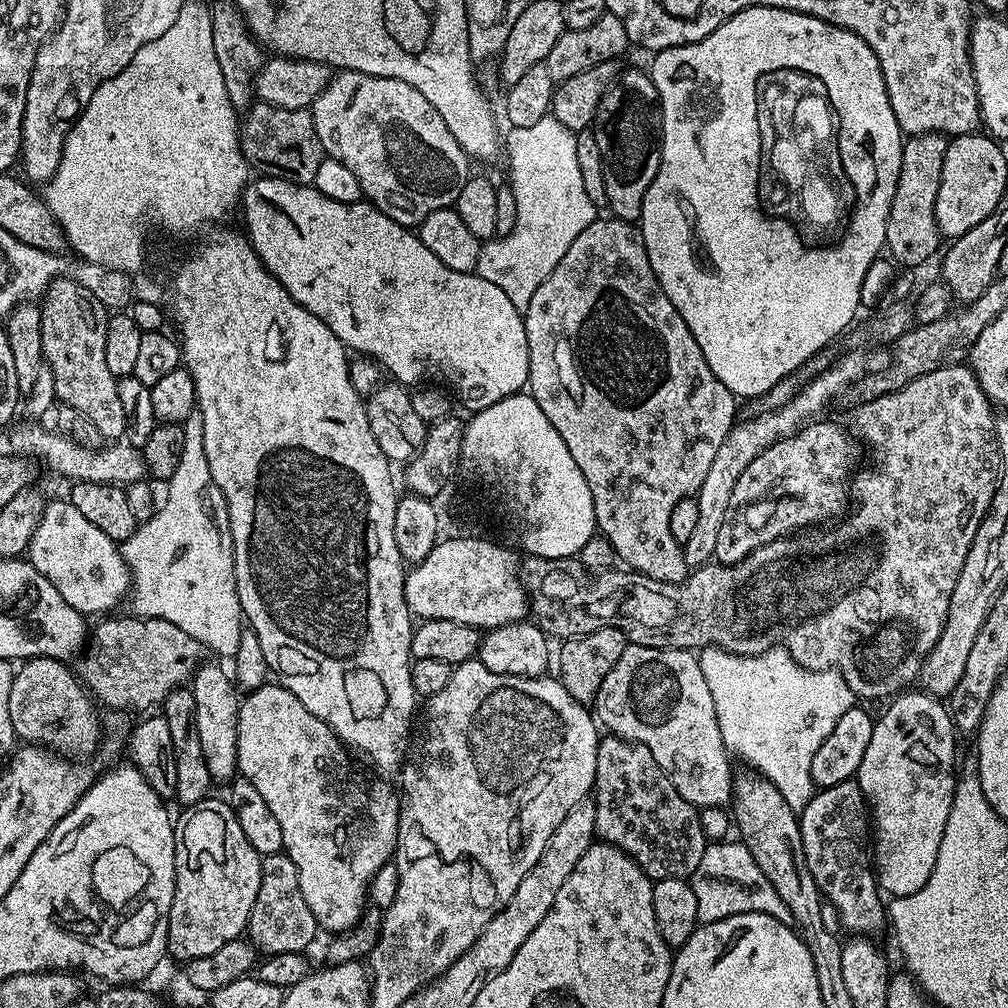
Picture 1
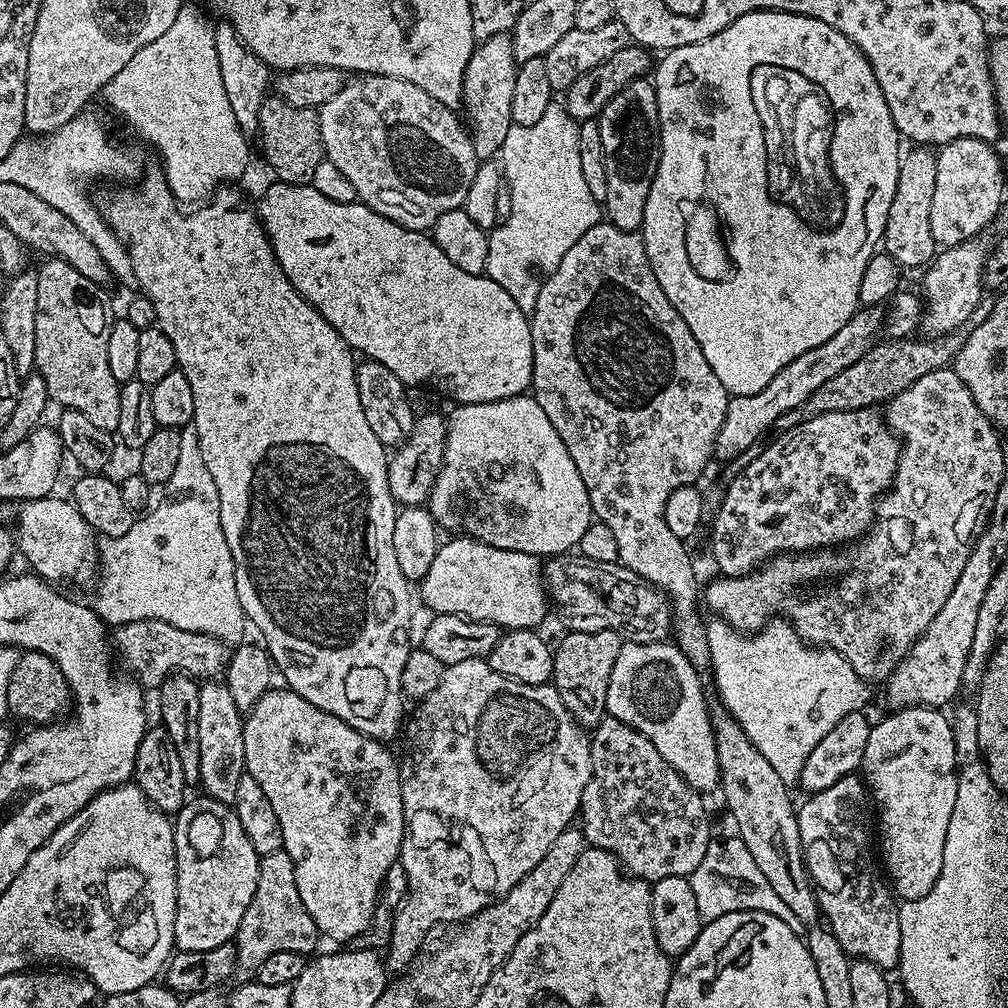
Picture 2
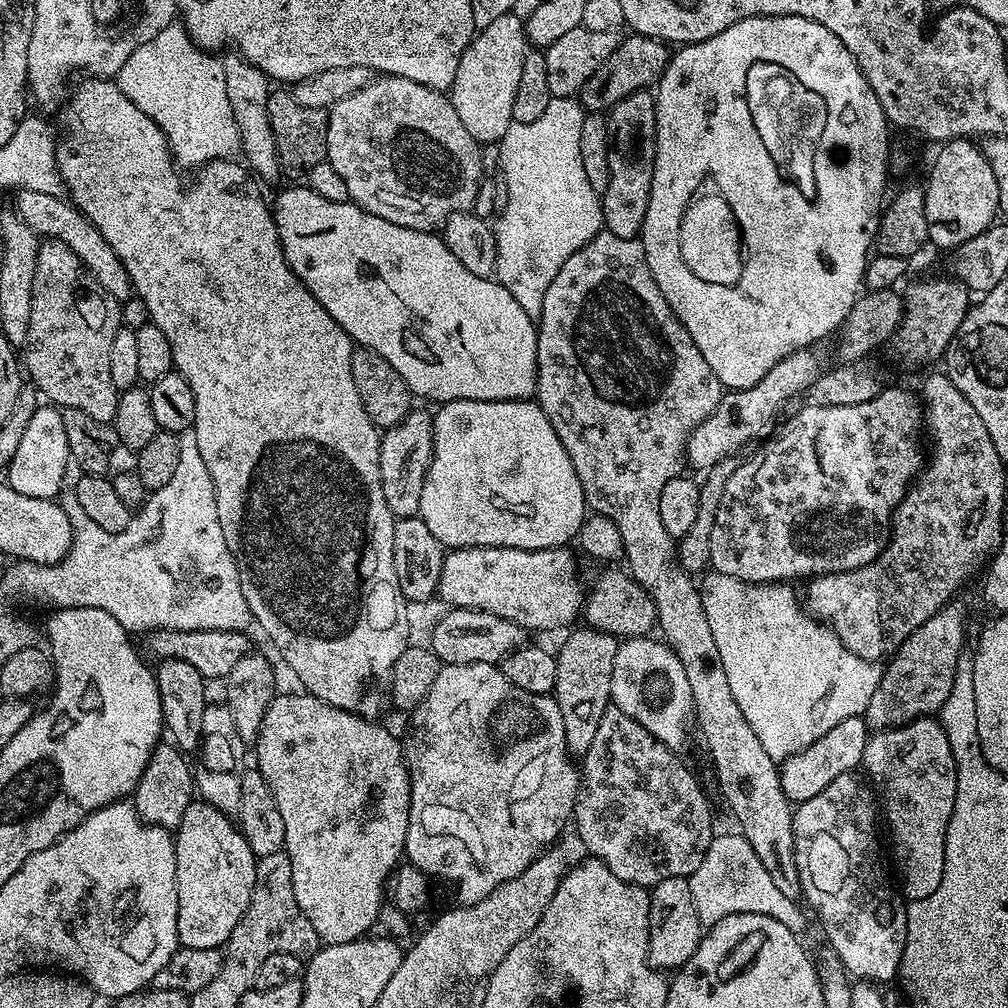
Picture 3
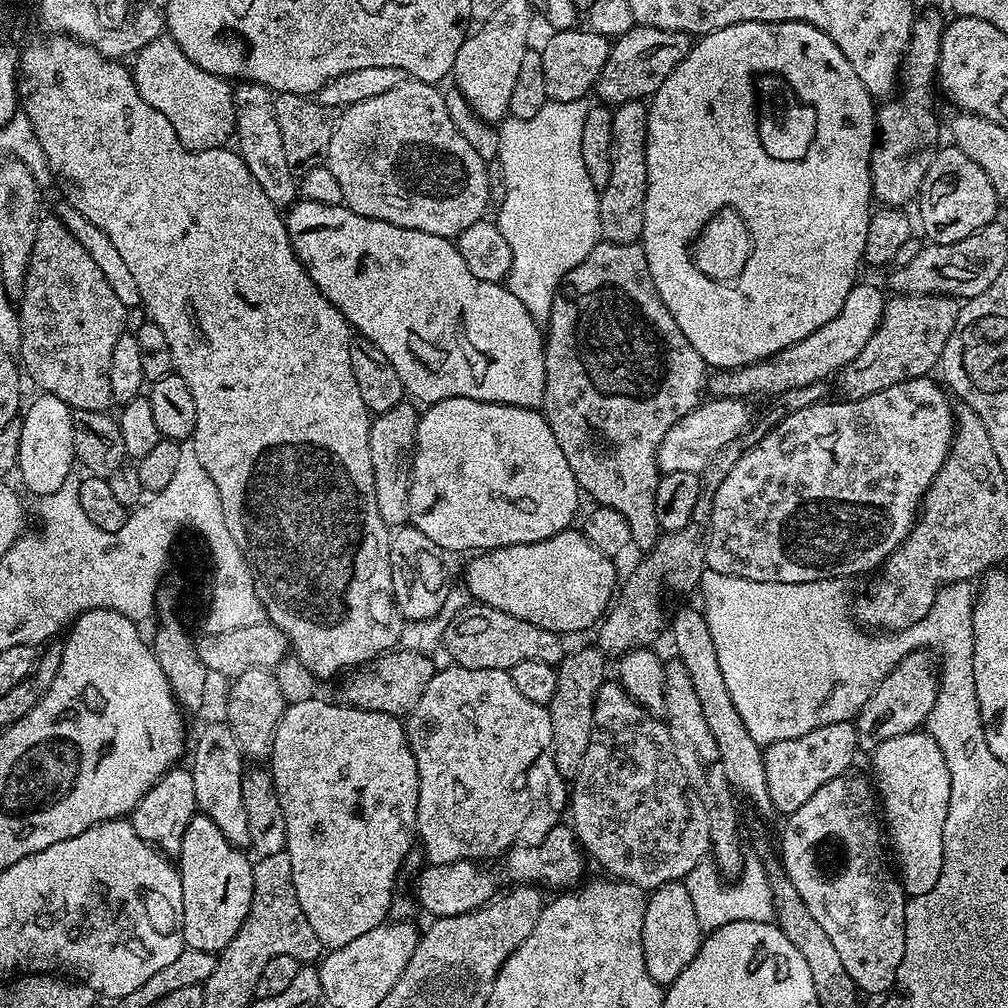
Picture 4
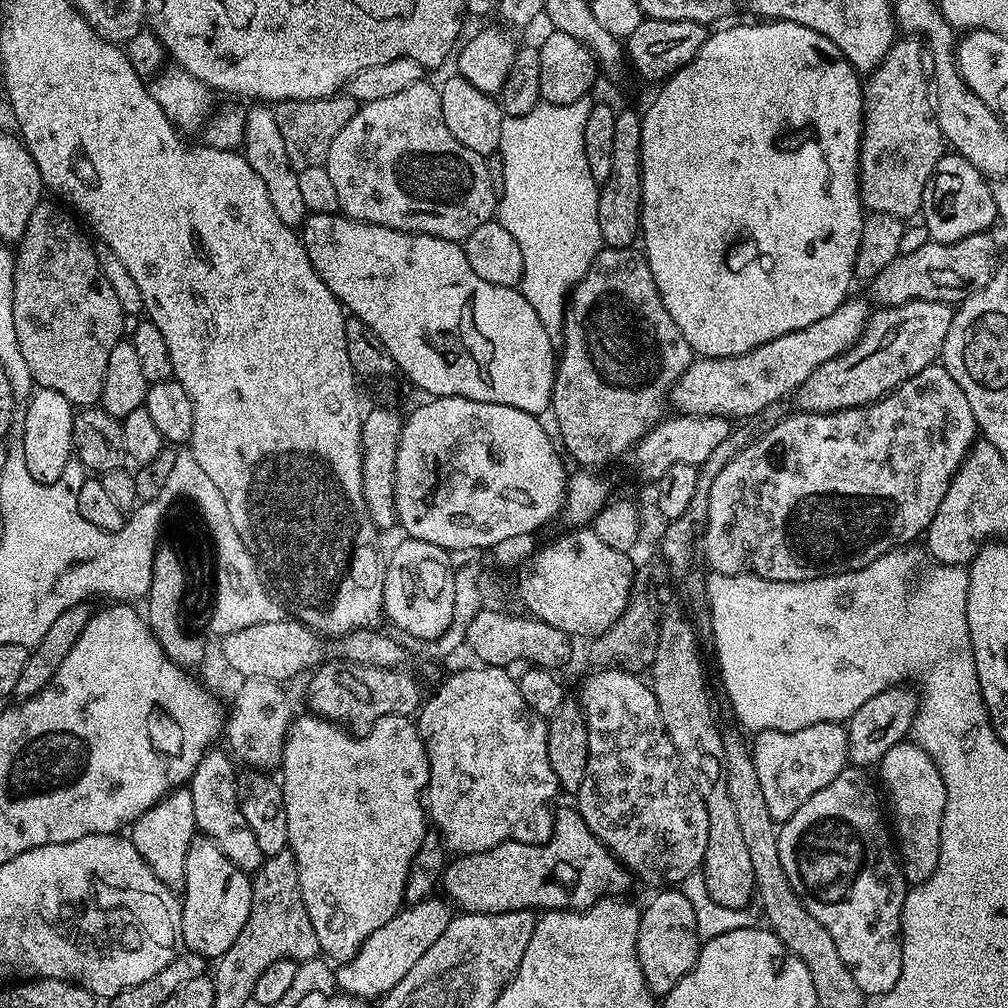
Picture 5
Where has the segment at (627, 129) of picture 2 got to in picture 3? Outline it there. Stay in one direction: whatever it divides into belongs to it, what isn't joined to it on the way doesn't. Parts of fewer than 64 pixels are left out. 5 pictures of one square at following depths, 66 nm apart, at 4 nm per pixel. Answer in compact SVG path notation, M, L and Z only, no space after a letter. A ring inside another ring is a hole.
M651 91L635 92L618 102L607 113L608 157L610 158L610 186L602 193L600 209L604 215L603 227L618 238L637 239L643 233L646 206L650 206L650 186L654 178L656 157L656 97Z

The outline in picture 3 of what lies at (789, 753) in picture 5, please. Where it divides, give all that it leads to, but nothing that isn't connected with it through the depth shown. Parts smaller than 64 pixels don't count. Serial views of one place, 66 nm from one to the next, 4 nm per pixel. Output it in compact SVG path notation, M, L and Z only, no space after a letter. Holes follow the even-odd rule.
M863 716L838 720L834 730L826 730L826 734L818 738L818 742L814 742L798 754L789 756L779 765L780 782L786 798L791 800L793 805L802 805L810 798L814 798L814 794L822 794L822 790L826 790L826 786L830 786L834 778L859 769L869 739L870 729L865 724Z

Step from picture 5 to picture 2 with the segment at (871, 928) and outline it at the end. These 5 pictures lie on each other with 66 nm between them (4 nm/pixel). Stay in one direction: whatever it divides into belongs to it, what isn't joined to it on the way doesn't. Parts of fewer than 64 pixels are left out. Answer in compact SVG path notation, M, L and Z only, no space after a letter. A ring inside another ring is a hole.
M856 774L838 778L834 786L826 786L826 790L811 793L807 799L798 808L798 830L802 838L804 864L808 868L812 886L816 889L816 901L820 903L820 911L828 931L834 934L834 938L838 938L848 957L869 960L871 964L885 970L895 969L900 963L902 950L902 926L898 926L900 904L886 883L874 855L874 828L873 825L872 828L868 825L870 793L863 779Z

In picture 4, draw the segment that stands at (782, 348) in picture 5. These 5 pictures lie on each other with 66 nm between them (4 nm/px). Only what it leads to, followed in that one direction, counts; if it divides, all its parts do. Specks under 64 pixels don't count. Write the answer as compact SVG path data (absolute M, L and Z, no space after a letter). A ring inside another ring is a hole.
M863 282L853 284L850 294L846 294L846 302L842 302L842 310L837 316L830 318L826 326L802 338L802 342L794 342L789 348L775 352L773 356L768 356L764 360L741 368L717 371L710 380L711 395L716 398L721 396L767 398L791 388L819 384L835 377L850 362L854 362L858 354L862 354L866 342L870 342L874 330L878 330L882 322L885 303L886 296L883 296L874 285Z

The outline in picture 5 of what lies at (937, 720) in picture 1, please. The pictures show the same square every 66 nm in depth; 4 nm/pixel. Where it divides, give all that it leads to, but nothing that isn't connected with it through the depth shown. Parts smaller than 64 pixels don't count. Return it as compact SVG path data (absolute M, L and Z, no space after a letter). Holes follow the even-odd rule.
M901 742L886 750L878 771L887 807L888 804L892 807L892 816L896 819L894 836L895 839L896 836L900 839L898 863L904 879L912 886L921 884L923 880L930 878L930 874L934 874L938 864L942 814L946 808L946 788L942 776L938 766L934 766L930 754L926 754L926 750L919 748L915 742Z

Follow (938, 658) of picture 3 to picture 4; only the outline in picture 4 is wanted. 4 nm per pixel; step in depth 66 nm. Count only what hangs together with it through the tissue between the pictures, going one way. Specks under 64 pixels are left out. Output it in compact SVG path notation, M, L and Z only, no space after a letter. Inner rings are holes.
M924 650L906 654L906 658L902 658L902 662L898 662L898 666L894 666L894 670L890 670L882 682L878 682L874 694L866 698L856 713L857 749L861 753L871 754L878 746L882 746L882 742L898 738L898 734L917 731L927 721L930 710L934 710L939 689L937 661Z

